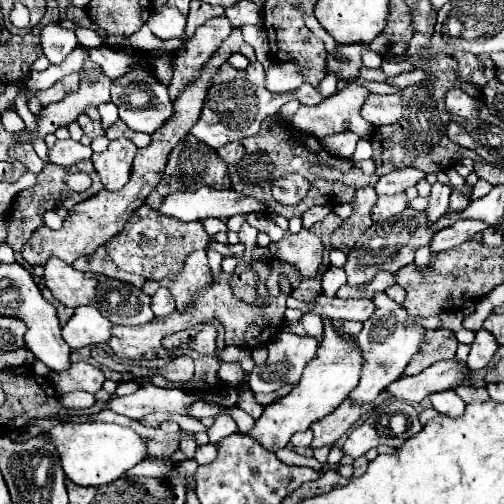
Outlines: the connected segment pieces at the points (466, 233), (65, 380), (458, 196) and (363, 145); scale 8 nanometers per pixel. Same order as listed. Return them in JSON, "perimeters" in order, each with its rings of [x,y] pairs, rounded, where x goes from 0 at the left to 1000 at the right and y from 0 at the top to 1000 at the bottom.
{"perimeters":[[[[907,438],[903,446],[875,454],[871,462],[863,462],[859,482],[855,482],[855,498],[883,498],[883,494],[899,494],[911,490],[915,482],[931,478],[938,466],[962,458],[970,446],[958,446],[958,438]]],[[[157,716],[157,720],[141,720],[141,732],[133,732],[133,740],[101,736],[97,752],[109,764],[113,780],[141,780],[141,776],[192,780],[208,756],[208,744],[196,728]]],[[[923,359],[919,375],[899,375],[895,407],[891,407],[887,423],[911,423],[911,415],[923,415],[931,407],[931,399],[935,399],[935,379],[938,379],[938,371],[927,359]]],[[[712,276],[708,300],[704,300],[704,308],[700,308],[696,315],[700,315],[700,319],[712,319],[712,315],[736,315],[736,304],[740,304],[736,284],[732,284],[728,276]]]]}

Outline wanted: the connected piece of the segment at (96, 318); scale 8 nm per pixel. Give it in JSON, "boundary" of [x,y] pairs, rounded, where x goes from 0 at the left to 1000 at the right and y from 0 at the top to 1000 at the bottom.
{"boundary":[[[153,609],[133,645],[125,645],[121,665],[141,692],[212,681],[220,669],[220,637],[188,609]]]}

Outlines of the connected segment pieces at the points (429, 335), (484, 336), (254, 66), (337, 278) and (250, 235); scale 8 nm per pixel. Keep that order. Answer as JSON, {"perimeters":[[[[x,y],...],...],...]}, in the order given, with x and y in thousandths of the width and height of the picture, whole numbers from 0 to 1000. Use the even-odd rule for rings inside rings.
{"perimeters":[[[[891,653],[843,657],[839,692],[831,692],[831,700],[823,700],[823,708],[812,716],[804,744],[827,744],[867,716],[899,712],[903,700],[895,700],[895,677],[899,677],[899,657]]],[[[950,653],[946,657],[946,669],[935,685],[935,696],[931,696],[931,712],[927,712],[927,728],[935,736],[954,736],[966,728],[966,720],[974,716],[978,700],[986,696],[986,677],[982,669],[974,669],[974,661],[966,661],[962,653]]],[[[514,121],[494,125],[494,133],[490,133],[490,157],[502,169],[522,169],[522,129]]],[[[655,528],[639,550],[641,579],[655,579],[655,571],[675,571],[688,560],[687,542],[681,532]]],[[[482,442],[478,462],[474,462],[474,478],[486,486],[486,502],[482,502],[482,514],[486,514],[486,518],[498,518],[498,498],[510,490],[510,482],[506,482],[510,462],[514,462],[510,454],[502,454],[498,446]]]]}

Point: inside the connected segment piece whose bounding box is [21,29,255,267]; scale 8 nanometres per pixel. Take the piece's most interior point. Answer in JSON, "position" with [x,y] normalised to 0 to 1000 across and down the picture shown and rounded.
{"position":[177,444]}

